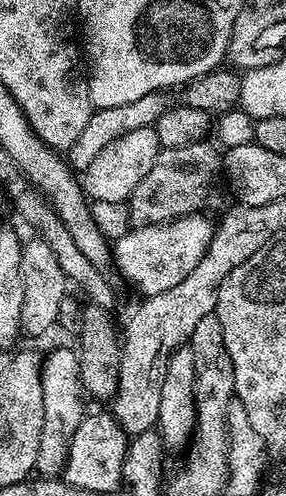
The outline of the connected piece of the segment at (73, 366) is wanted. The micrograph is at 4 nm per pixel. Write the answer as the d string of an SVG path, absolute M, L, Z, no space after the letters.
M56 349L49 357L43 358L40 366L42 379L42 439L38 443L38 459L35 472L44 479L56 479L63 474L68 458L70 439L78 431L78 423L86 416L86 394L82 389L76 393L76 371L80 368L77 350Z

